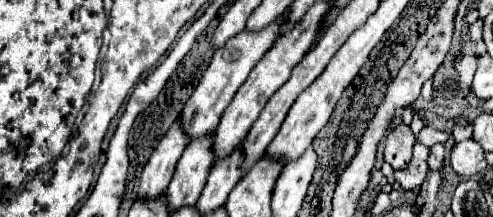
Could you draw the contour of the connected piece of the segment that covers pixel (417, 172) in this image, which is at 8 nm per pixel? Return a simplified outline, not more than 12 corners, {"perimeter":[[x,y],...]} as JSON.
{"perimeter":[[414,145],[410,165],[394,173],[402,189],[420,191],[430,149]]}

